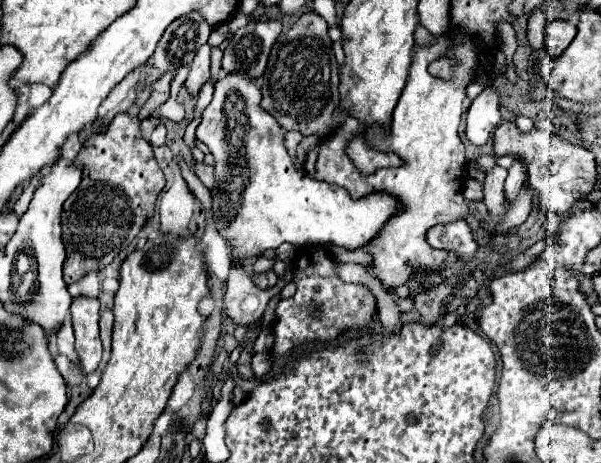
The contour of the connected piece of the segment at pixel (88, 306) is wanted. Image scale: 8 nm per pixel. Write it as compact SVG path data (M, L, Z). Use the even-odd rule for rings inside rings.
M78 296L72 300L72 326L76 334L76 352L82 360L82 370L94 372L102 358L102 342L98 336L100 302L98 298Z

